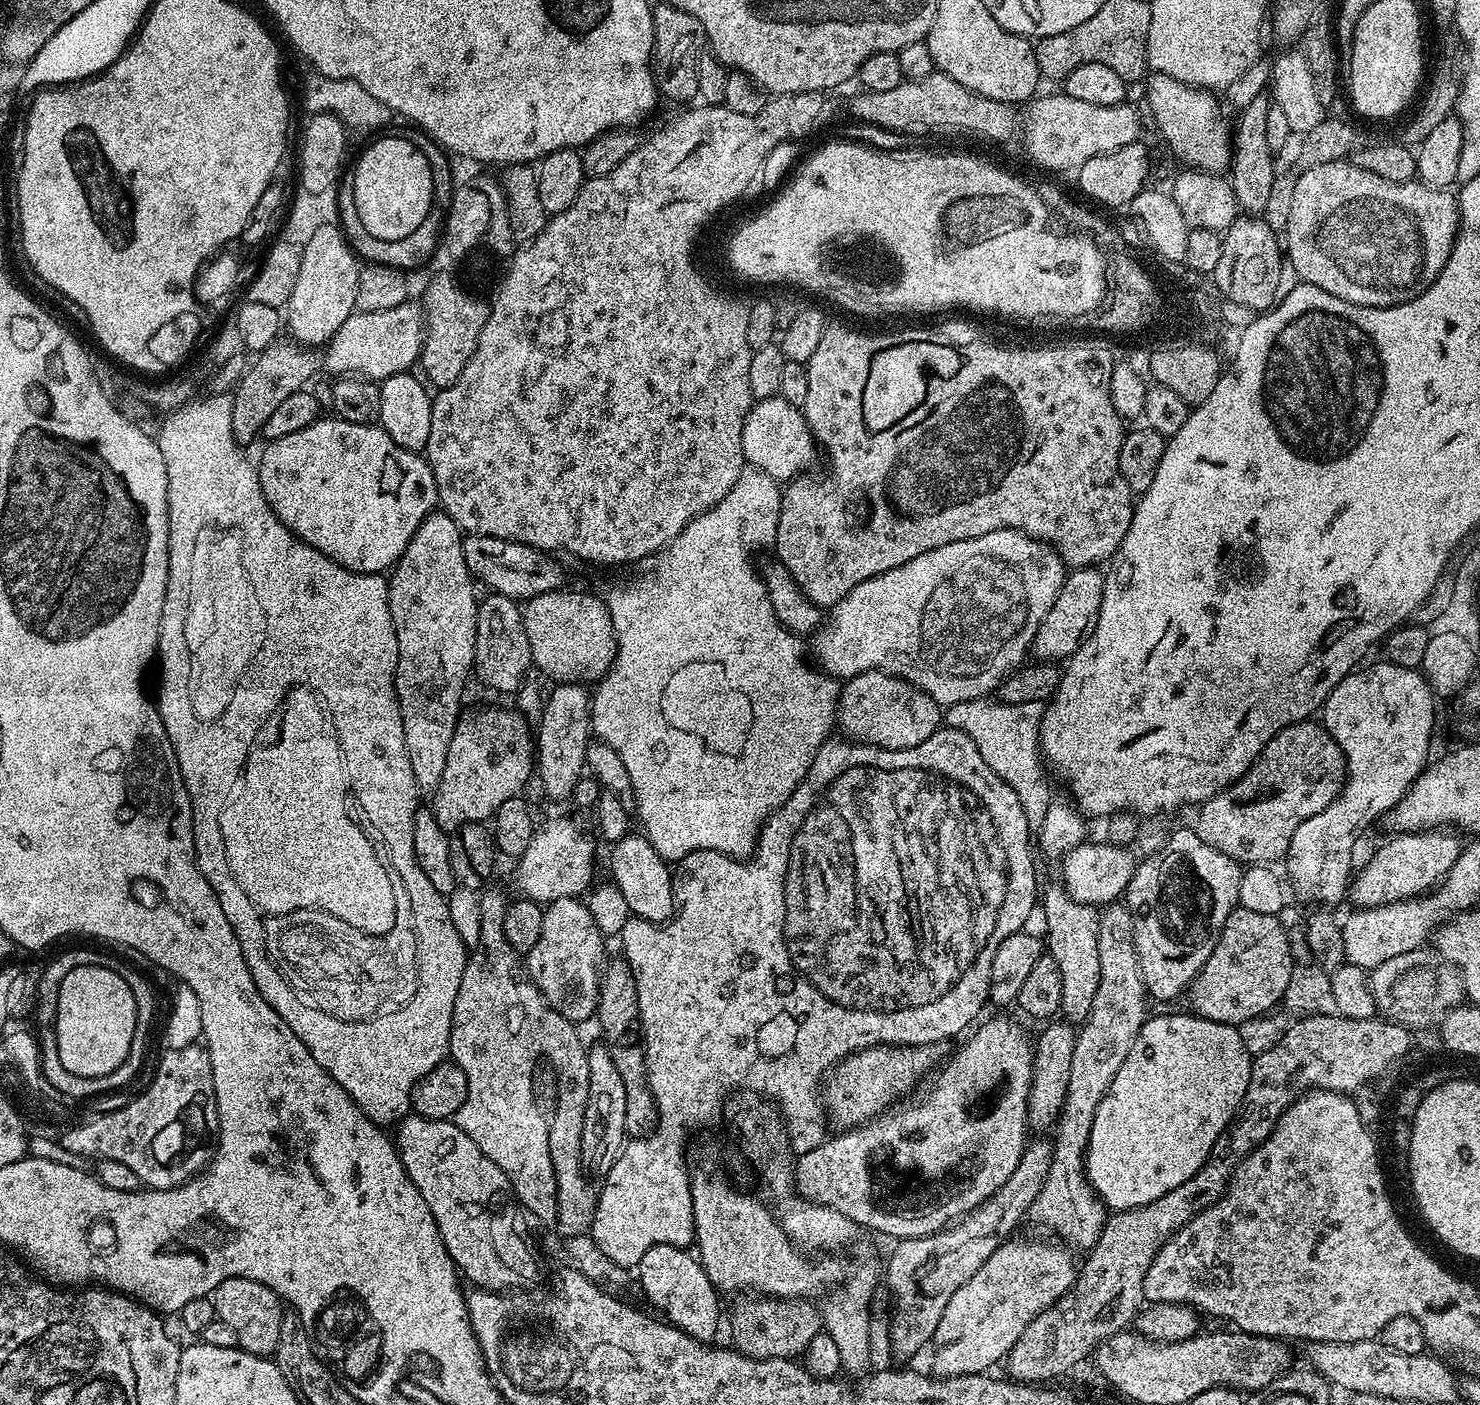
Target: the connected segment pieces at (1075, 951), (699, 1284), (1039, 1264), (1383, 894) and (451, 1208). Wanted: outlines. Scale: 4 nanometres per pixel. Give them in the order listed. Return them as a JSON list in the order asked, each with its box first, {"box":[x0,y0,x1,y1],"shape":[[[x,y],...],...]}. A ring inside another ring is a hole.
[{"box":[1042,882,1100,1022],"shape":[[[1055,882],[1042,892],[1042,908],[1044,904],[1044,924],[1048,927],[1046,935],[1047,955],[1058,962],[1058,971],[1062,973],[1062,1002],[1060,1012],[1069,1021],[1082,1022],[1090,1014],[1090,1006],[1094,1006],[1094,994],[1098,994],[1098,978],[1100,967],[1098,966],[1098,930],[1100,929],[1100,912],[1091,904],[1074,902],[1070,894],[1064,889],[1063,883]]]},{"box":[634,1244,721,1342],"shape":[[[669,1244],[650,1246],[650,1250],[642,1254],[640,1263],[635,1265],[634,1272],[640,1275],[641,1290],[667,1323],[681,1328],[688,1336],[701,1342],[715,1341],[716,1331],[720,1328],[721,1297],[699,1259],[688,1248]]]},{"box":[931,1238,1078,1377],"shape":[[[1009,1238],[982,1262],[978,1274],[966,1282],[966,1286],[958,1286],[954,1290],[954,1298],[946,1302],[946,1310],[942,1310],[942,1322],[938,1322],[938,1330],[934,1337],[936,1353],[932,1356],[931,1371],[937,1377],[965,1376],[975,1372],[987,1373],[996,1363],[1003,1361],[1008,1352],[1022,1338],[1022,1330],[1034,1322],[1042,1310],[1046,1310],[1058,1298],[1065,1296],[1076,1283],[1078,1260],[1063,1243],[1048,1240],[1016,1240]]]},{"box":[1350,830,1460,910],"shape":[[[1433,830],[1431,832],[1401,832],[1388,841],[1365,862],[1350,880],[1350,900],[1360,910],[1376,910],[1381,906],[1391,906],[1399,900],[1419,898],[1435,889],[1445,879],[1444,876],[1460,860],[1460,840],[1455,831]]]},{"box":[394,1114,540,1292],"shape":[[[409,1114],[395,1125],[394,1143],[410,1182],[418,1186],[418,1194],[426,1198],[426,1206],[430,1206],[430,1214],[434,1214],[438,1234],[442,1234],[442,1242],[456,1264],[457,1273],[477,1289],[489,1292],[531,1289],[540,1276],[540,1268],[531,1246],[516,1229],[517,1205],[506,1174],[502,1174],[502,1170],[498,1170],[498,1166],[494,1166],[494,1162],[490,1162],[490,1158],[486,1158],[486,1154],[482,1154],[482,1150],[478,1150],[473,1140],[451,1119],[431,1120]]]}]

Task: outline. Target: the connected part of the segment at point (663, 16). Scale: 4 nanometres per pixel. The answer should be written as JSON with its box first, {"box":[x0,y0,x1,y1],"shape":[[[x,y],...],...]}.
{"box":[650,2,706,101],"shape":[[[671,2],[657,3],[652,9],[652,21],[654,46],[650,67],[659,95],[668,100],[695,101],[698,96],[698,62],[706,44],[702,22],[698,22],[694,14],[678,10]]]}

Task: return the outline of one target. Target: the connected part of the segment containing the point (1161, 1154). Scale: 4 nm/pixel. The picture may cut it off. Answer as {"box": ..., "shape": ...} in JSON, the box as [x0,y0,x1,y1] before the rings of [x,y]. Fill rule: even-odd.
{"box":[1084,1012,1254,1210],"shape":[[[1172,1012],[1169,1016],[1149,1015],[1145,1019],[1138,1038],[1134,1038],[1134,1046],[1130,1046],[1130,1054],[1126,1054],[1126,1062],[1122,1062],[1118,1074],[1114,1074],[1114,1082],[1110,1082],[1110,1086],[1094,1114],[1084,1166],[1092,1191],[1104,1201],[1109,1209],[1123,1210],[1146,1206],[1150,1202],[1162,1198],[1162,1194],[1170,1194],[1170,1190],[1174,1190],[1174,1186],[1182,1186],[1182,1182],[1186,1182],[1191,1176],[1198,1174],[1198,1170],[1212,1155],[1214,1142],[1218,1142],[1218,1138],[1228,1129],[1228,1125],[1236,1119],[1236,1112],[1240,1109],[1240,1103],[1246,1094],[1246,1086],[1250,1086],[1250,1070],[1254,1056],[1251,1051],[1248,1053],[1248,1048],[1244,1045],[1243,1038],[1240,1037],[1241,1029],[1231,1024],[1219,1024],[1213,1020],[1185,1012]]]}

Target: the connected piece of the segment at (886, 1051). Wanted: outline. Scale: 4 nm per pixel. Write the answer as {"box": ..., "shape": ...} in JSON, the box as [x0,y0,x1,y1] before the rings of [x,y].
{"box":[822,1043,944,1130],"shape":[[[943,1043],[879,1044],[850,1053],[831,1068],[822,1084],[822,1103],[827,1123],[831,1127],[833,1124],[836,1130],[858,1128],[887,1112],[941,1063],[944,1048]]]}

